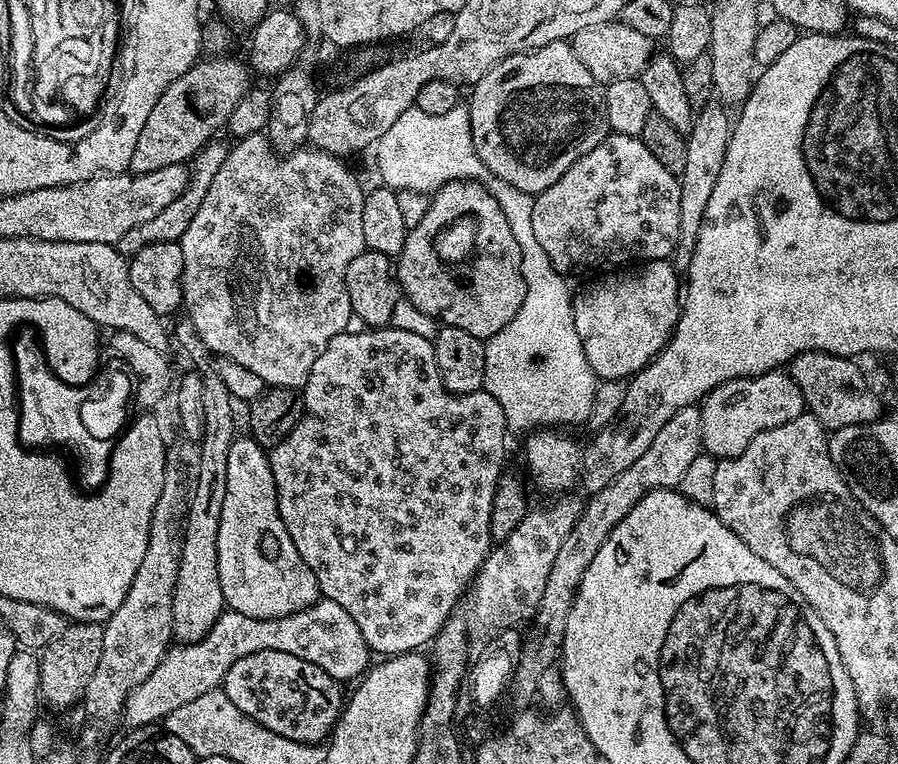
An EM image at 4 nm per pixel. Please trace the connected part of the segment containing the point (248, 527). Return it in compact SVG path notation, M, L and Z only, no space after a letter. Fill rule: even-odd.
M236 438L229 448L226 499L218 526L218 582L222 582L225 605L250 618L298 614L321 599L310 566L302 562L282 522L269 453L251 438Z

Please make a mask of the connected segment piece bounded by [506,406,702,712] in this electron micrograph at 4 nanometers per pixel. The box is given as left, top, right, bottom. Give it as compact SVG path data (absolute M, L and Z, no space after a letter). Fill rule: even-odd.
M699 407L678 410L678 414L674 414L674 418L670 418L670 422L662 426L662 430L658 430L654 442L650 442L650 450L646 450L646 454L642 454L642 458L638 458L638 462L634 462L630 470L622 470L622 474L618 474L618 478L614 478L610 486L589 495L579 519L575 522L574 530L570 532L566 541L562 542L562 547L550 568L545 593L542 594L542 601L539 602L539 609L534 617L534 624L537 624L541 634L538 642L535 646L528 646L522 650L516 663L506 693L514 711L527 711L533 705L531 702L537 697L541 675L555 665L559 650L563 647L566 623L577 590L602 542L646 493L657 492L659 488L675 489L680 485L682 474L686 474L690 462L694 462L694 458L702 455L701 430L702 418Z

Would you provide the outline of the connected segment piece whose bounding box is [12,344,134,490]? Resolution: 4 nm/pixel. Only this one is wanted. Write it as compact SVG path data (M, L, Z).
M24 344L22 350L14 350L12 355L21 444L33 450L65 448L76 463L74 476L84 490L104 487L112 451L129 423L128 407L134 404L132 373L123 363L113 365L113 368L101 367L87 384L67 384L52 373L38 350L38 344Z

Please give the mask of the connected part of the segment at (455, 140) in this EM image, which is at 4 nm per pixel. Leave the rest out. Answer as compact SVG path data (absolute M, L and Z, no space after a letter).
M458 102L446 114L426 114L419 106L407 108L398 122L375 145L376 168L393 190L418 190L429 194L449 180L477 180L484 164L474 148L467 103Z

